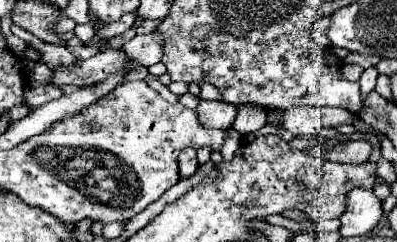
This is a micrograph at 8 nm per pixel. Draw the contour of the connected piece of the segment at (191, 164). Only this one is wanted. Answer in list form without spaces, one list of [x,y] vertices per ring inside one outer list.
[[[184,149],[180,153],[180,177],[186,179],[190,175],[194,175],[198,167],[198,159],[196,159],[196,149]]]

